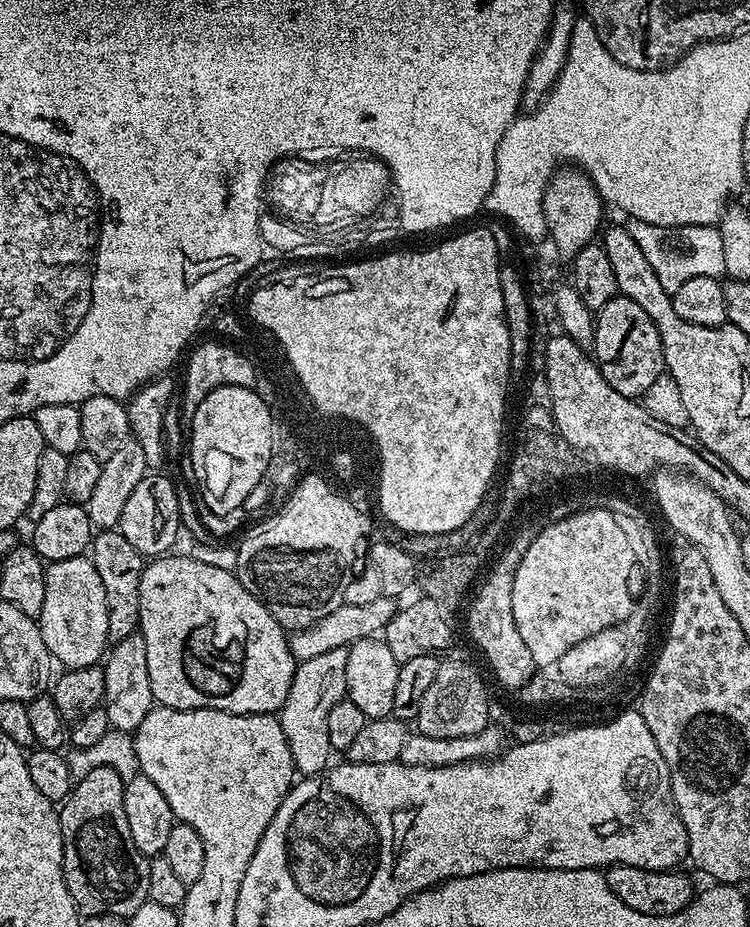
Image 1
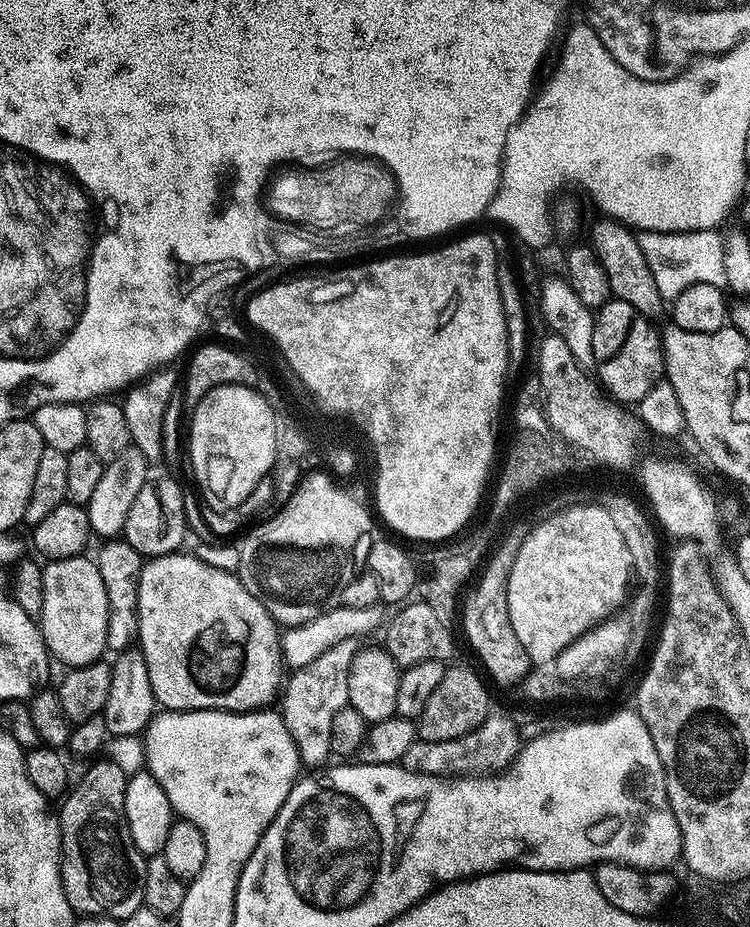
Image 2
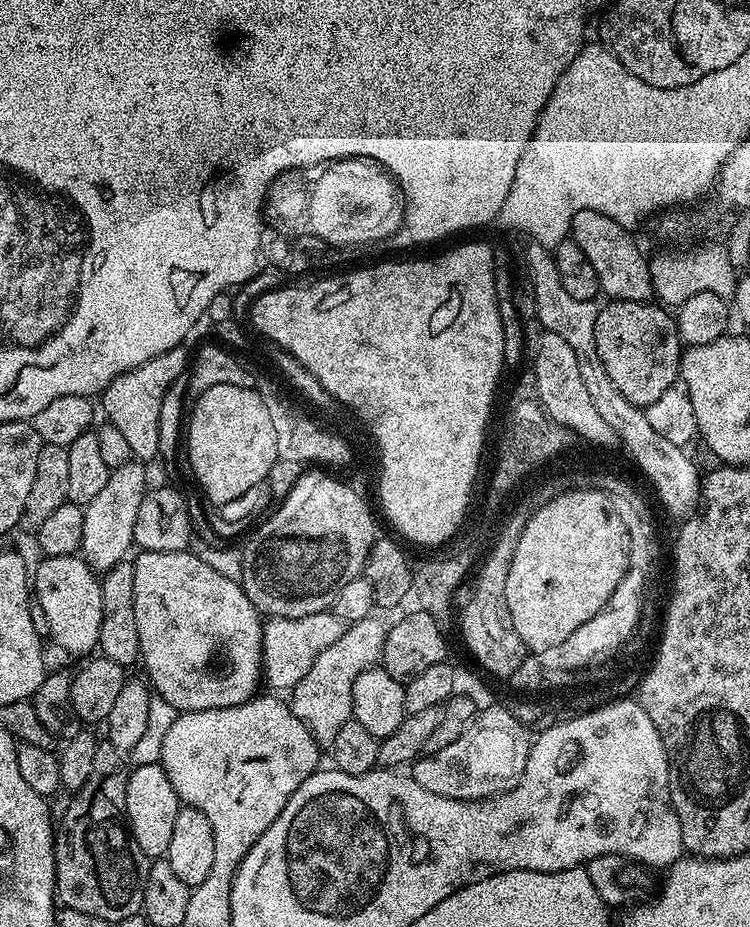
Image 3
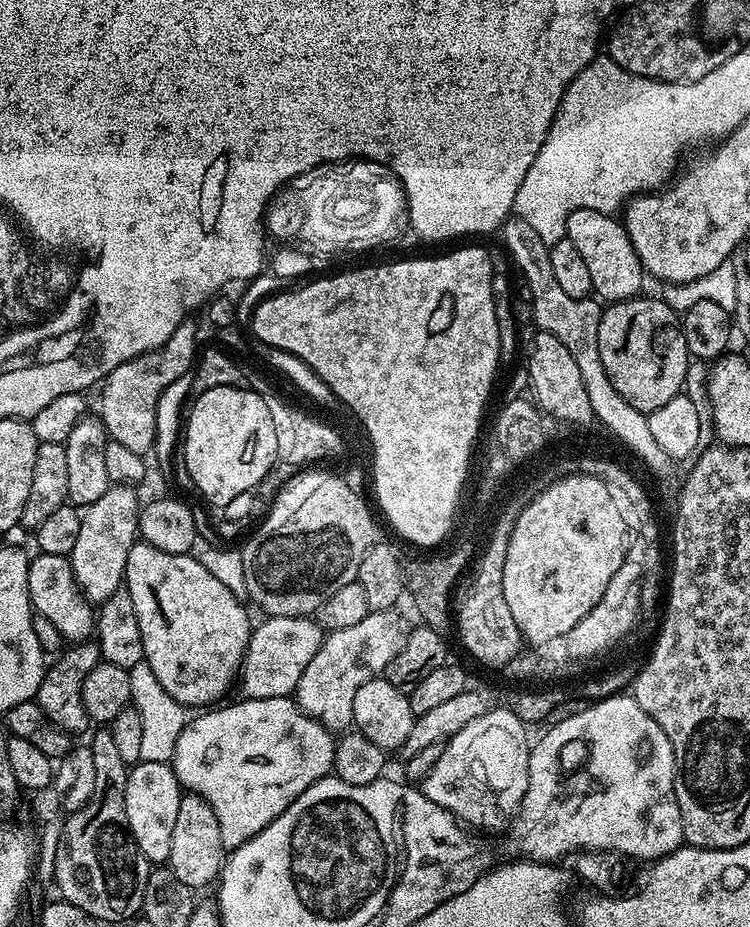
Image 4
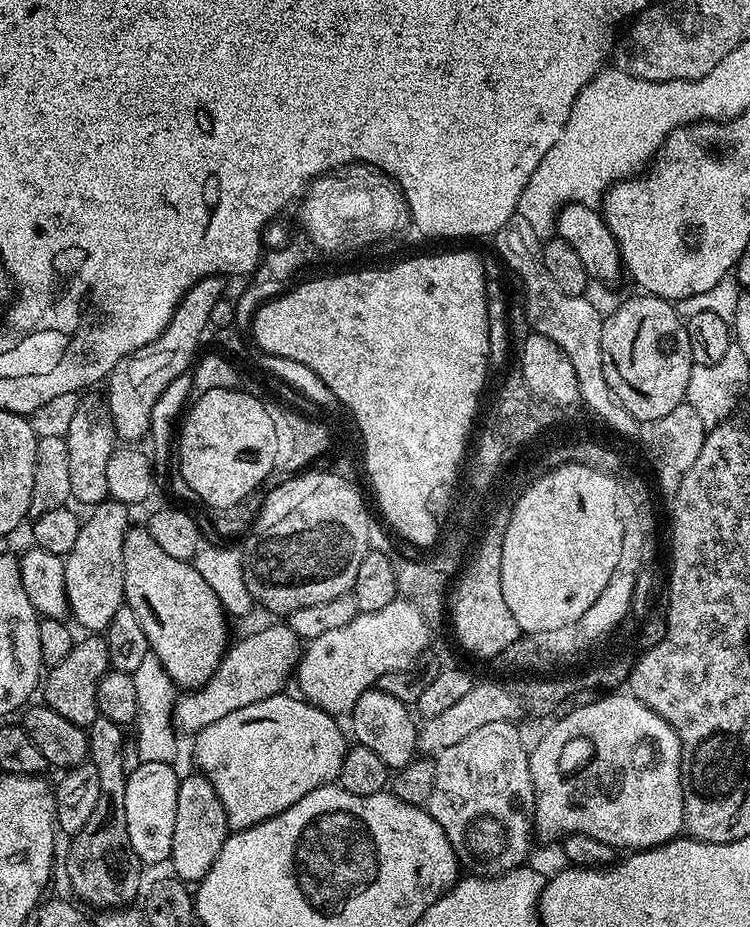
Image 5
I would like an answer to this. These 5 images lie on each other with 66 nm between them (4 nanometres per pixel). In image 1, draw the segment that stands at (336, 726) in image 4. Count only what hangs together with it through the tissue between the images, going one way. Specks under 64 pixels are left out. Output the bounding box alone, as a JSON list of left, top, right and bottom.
[278,648,348,777]

